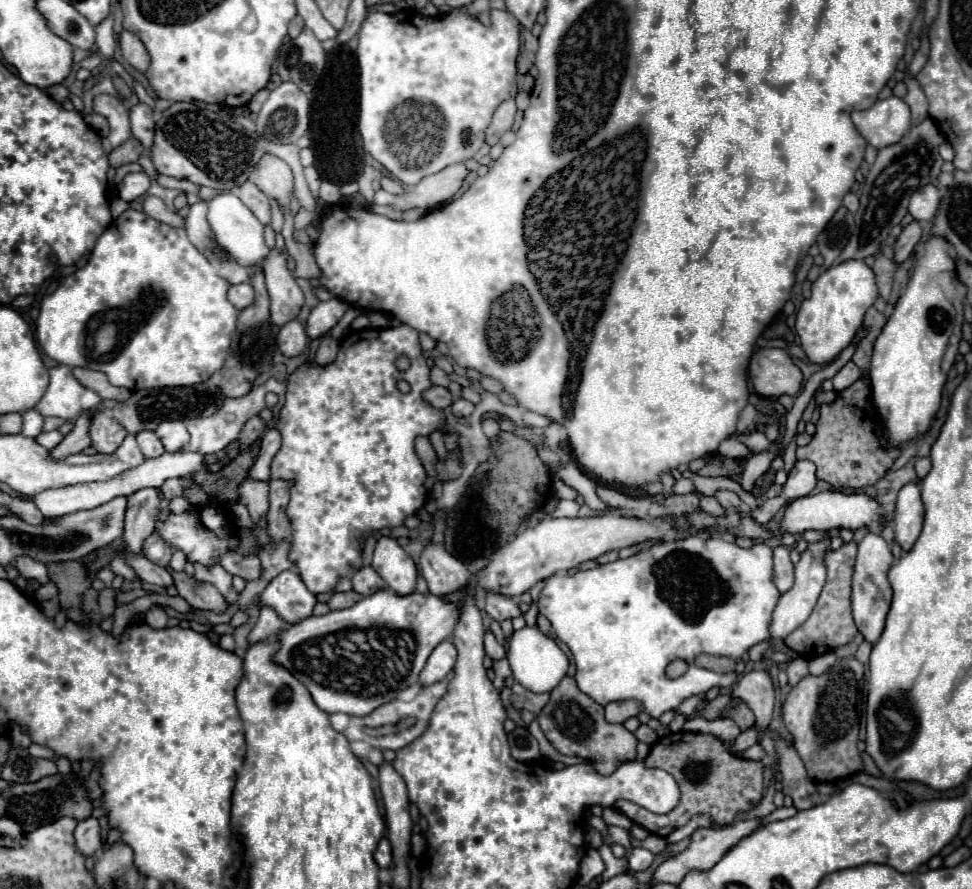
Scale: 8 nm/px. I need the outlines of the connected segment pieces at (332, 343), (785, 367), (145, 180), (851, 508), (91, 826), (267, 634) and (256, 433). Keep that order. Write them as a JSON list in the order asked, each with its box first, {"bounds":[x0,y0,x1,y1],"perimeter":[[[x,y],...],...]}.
[{"bounds":[315,336,339,366],"perimeter":[[[323,336],[321,346],[319,346],[317,354],[315,354],[315,364],[317,366],[327,366],[329,362],[333,362],[337,358],[337,352],[339,352],[339,340]]]},{"bounds":[749,348,803,398],"perimeter":[[[781,348],[757,350],[749,364],[749,378],[755,390],[765,398],[779,398],[781,394],[797,396],[803,384],[801,370]]]},{"bounds":[119,172,151,202],"perimeter":[[[131,172],[131,174],[127,174],[123,178],[123,182],[119,186],[119,196],[125,202],[137,200],[137,198],[141,198],[147,192],[149,184],[151,184],[151,178],[145,172]]]},{"bounds":[781,492,881,534],"perimeter":[[[821,492],[815,496],[805,496],[787,506],[787,512],[781,520],[781,530],[791,534],[801,534],[805,530],[829,532],[833,528],[851,528],[857,530],[861,526],[871,526],[873,522],[881,524],[879,504],[867,494],[843,494],[843,492]]]},{"bounds":[75,816,101,856],"perimeter":[[[89,816],[85,820],[81,820],[77,824],[77,830],[75,830],[75,842],[77,842],[77,848],[85,854],[85,856],[91,856],[99,846],[101,846],[101,826],[99,826],[99,820]]]},{"bounds":[247,606,291,646],"perimeter":[[[265,606],[265,608],[261,610],[261,614],[259,614],[259,620],[257,620],[255,628],[249,632],[247,642],[249,642],[249,646],[251,646],[251,644],[255,644],[255,642],[269,640],[269,638],[273,638],[275,634],[279,634],[281,630],[289,628],[289,626],[291,626],[291,624],[283,622],[271,608]]]},{"bounds":[239,416,265,448],"perimeter":[[[253,416],[253,418],[243,426],[243,432],[239,434],[241,448],[251,446],[257,438],[263,436],[263,432],[265,432],[265,420],[261,420],[259,416]]]}]

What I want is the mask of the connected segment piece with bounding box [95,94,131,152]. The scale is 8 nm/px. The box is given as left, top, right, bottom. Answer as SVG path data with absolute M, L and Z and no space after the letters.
M103 94L95 100L95 112L103 114L109 120L109 126L111 126L109 136L103 138L105 152L111 152L115 146L119 146L119 144L123 144L125 140L131 138L129 110L123 106L121 100Z

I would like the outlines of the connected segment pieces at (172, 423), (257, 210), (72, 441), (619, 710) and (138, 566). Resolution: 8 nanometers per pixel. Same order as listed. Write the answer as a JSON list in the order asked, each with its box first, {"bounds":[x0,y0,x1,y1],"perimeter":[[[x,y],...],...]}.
[{"bounds":[155,420,189,452],"perimeter":[[[167,420],[161,422],[155,430],[157,438],[163,442],[167,452],[179,452],[183,446],[189,444],[189,432],[183,420]]]},{"bounds":[237,182,271,224],"perimeter":[[[243,182],[237,190],[237,196],[241,198],[241,202],[263,222],[263,224],[269,224],[269,218],[271,218],[271,202],[269,198],[251,182]]]},{"bounds":[49,412,91,460],"perimeter":[[[89,412],[81,414],[75,422],[75,428],[63,438],[63,442],[59,446],[49,450],[49,456],[61,460],[61,458],[67,458],[69,454],[79,454],[87,446],[91,446],[91,442],[89,442],[89,422],[91,422],[91,414]]]},{"bounds":[605,700,643,724],"perimeter":[[[637,700],[611,702],[611,704],[605,706],[605,718],[607,718],[609,722],[613,722],[613,724],[615,724],[615,722],[621,724],[621,722],[625,722],[627,718],[637,716],[641,710],[643,710],[643,706],[641,706],[641,702],[637,702]]]},{"bounds":[129,556,173,588],"perimeter":[[[133,556],[133,558],[129,558],[129,564],[135,568],[137,576],[139,576],[143,582],[155,584],[155,586],[159,586],[159,588],[169,588],[169,586],[173,586],[173,576],[167,572],[167,568],[155,566],[155,564],[149,562],[145,556]]]}]

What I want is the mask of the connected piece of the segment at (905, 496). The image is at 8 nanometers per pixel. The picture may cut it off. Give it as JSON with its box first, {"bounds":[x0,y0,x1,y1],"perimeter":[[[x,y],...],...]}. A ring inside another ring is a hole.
{"bounds":[893,482,923,550],"perimeter":[[[909,482],[899,490],[895,512],[893,512],[893,530],[895,540],[903,550],[911,550],[915,540],[921,534],[923,526],[923,502],[919,484]]]}

